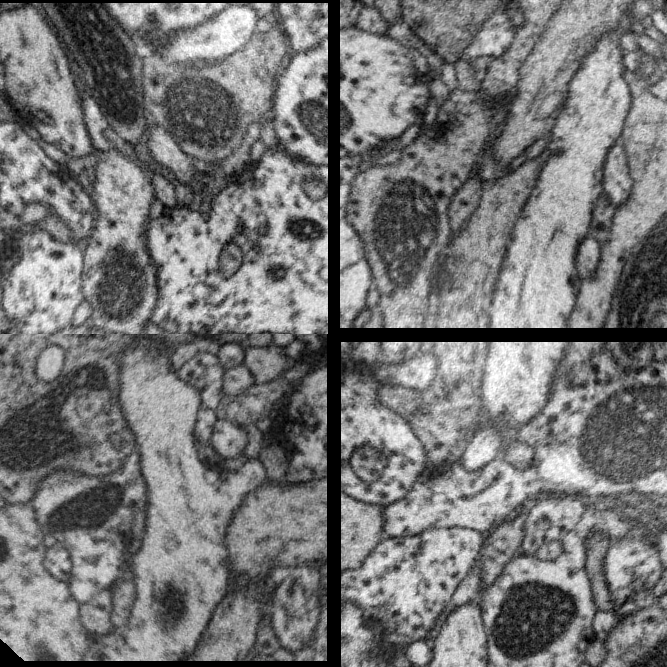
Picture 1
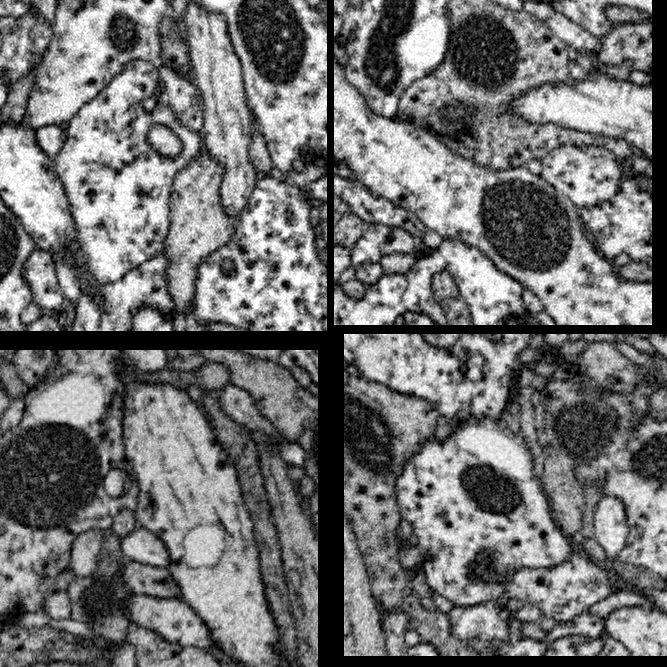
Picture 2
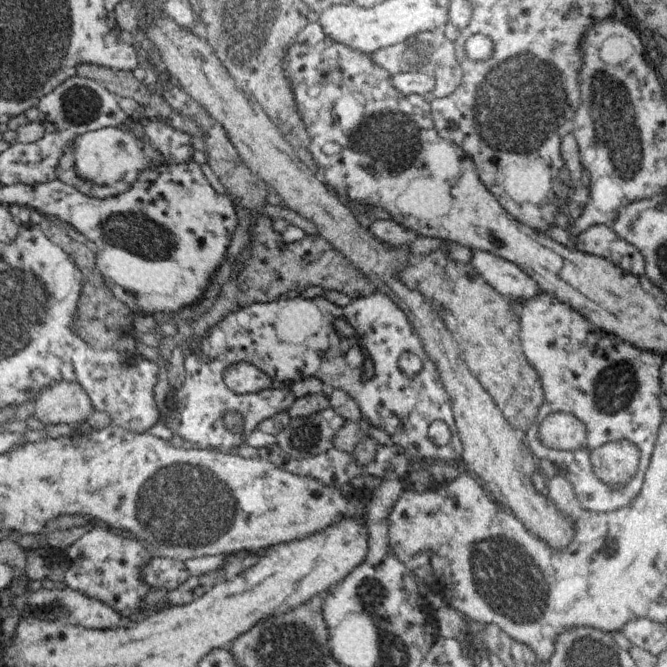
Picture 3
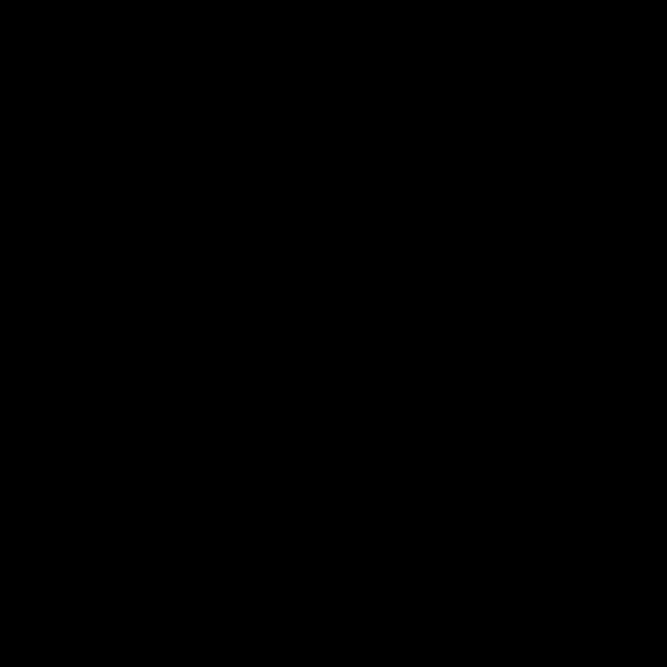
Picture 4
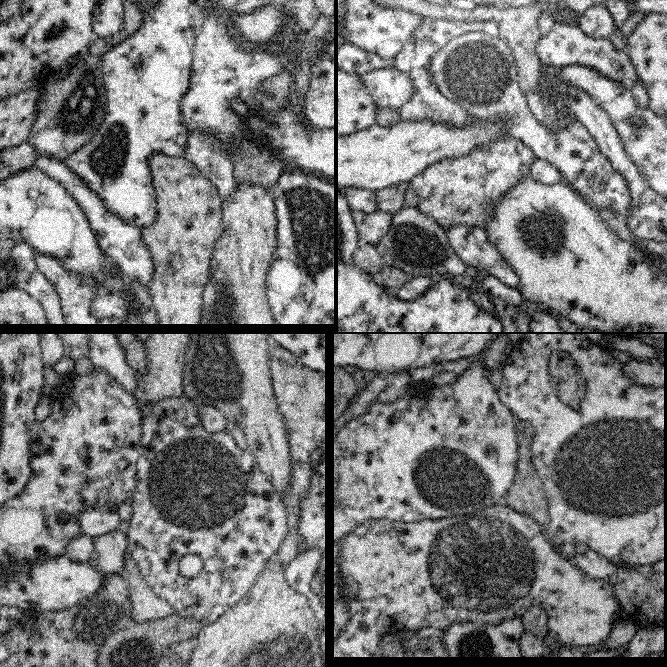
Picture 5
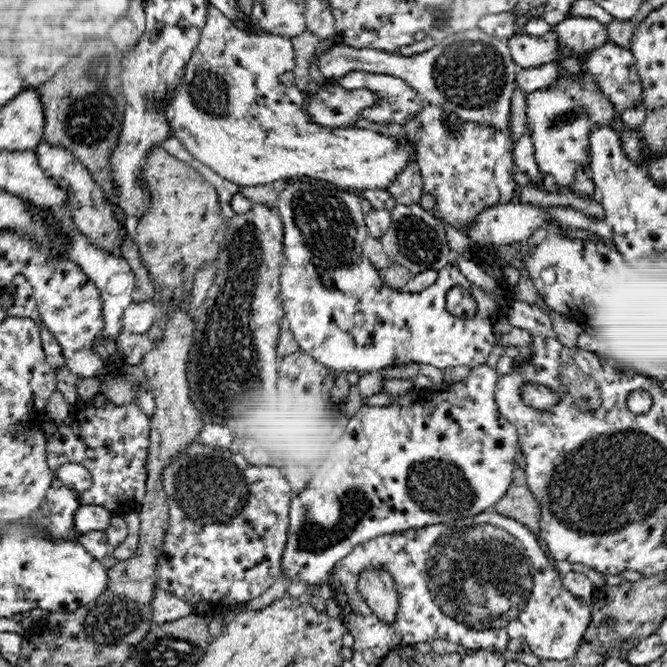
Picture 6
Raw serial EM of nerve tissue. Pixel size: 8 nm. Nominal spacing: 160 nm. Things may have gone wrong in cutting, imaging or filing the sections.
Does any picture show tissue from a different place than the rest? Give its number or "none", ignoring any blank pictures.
none

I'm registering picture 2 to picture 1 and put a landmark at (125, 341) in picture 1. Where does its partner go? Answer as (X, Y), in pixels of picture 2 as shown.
(471, 187)

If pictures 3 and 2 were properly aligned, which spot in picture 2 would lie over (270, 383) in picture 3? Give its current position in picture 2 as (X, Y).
(400, 307)

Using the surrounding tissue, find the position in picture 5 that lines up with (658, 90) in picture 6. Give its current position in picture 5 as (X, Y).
(666, 90)

